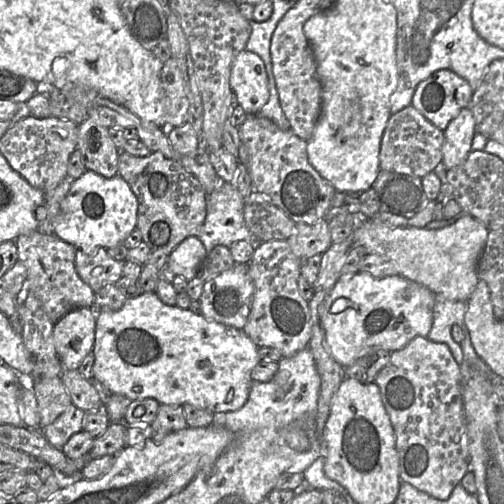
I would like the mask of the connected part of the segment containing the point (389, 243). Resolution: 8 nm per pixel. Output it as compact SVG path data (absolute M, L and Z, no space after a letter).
M471 215L460 216L451 225L441 229L427 229L416 227L389 227L379 222L373 222L364 217L356 217L357 225L353 231L354 245L363 246L367 254L379 254L394 263L398 274L417 282L436 296L451 301L468 301L478 281L477 266L484 250L489 230L479 220Z

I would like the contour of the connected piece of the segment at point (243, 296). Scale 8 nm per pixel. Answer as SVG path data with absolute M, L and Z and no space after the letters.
M236 263L232 268L205 281L199 299L201 314L237 330L246 325L253 297L253 283L248 265Z

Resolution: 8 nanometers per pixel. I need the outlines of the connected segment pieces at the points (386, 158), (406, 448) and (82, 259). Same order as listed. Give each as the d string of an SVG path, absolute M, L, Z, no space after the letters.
M409 106L390 116L384 130L379 153L380 170L424 177L441 163L444 131L438 129L418 110Z
M417 336L413 338L405 347L391 353L388 364L383 367L375 378L374 383L379 387L381 398L385 409L389 415L396 436L396 449L399 455L399 475L402 482L411 484L419 491L425 492L438 500L447 500L454 488L460 483L462 478L469 471L469 438L467 435L466 419L463 407L462 384L464 372L453 357L449 347L444 343L437 343L429 340L427 337Z
M101 248L91 255L77 250L75 268L81 280L94 293L123 276L123 262L111 258L105 248Z

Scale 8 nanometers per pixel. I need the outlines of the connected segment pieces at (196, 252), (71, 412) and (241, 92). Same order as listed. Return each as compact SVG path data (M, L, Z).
M187 237L168 255L165 269L189 281L197 276L207 254L198 237Z
M71 404L55 421L41 429L42 434L52 446L62 449L72 435L82 431L85 415L85 411Z
M241 51L234 59L231 66L230 87L234 94L236 105L240 105L248 114L258 114L268 102L270 92L266 67L259 55L248 51Z

